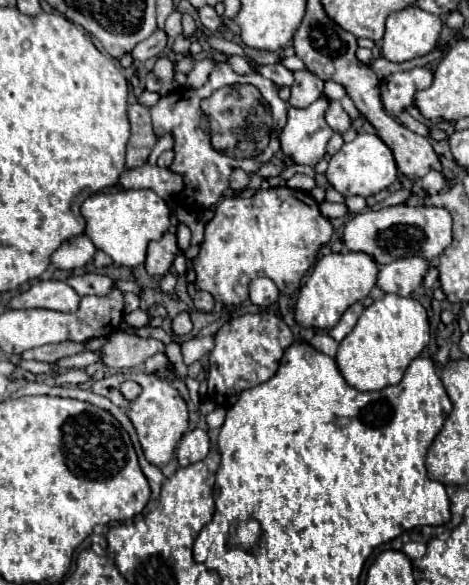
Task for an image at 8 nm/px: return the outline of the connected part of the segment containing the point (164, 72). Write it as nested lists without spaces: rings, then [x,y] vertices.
[[[160,57],[154,65],[154,75],[160,79],[162,83],[162,89],[160,89],[160,95],[168,95],[174,85],[172,85],[172,79],[174,79],[174,63],[168,59],[168,57]]]

